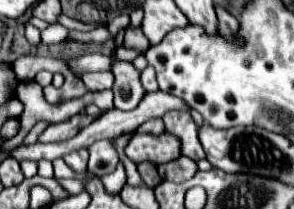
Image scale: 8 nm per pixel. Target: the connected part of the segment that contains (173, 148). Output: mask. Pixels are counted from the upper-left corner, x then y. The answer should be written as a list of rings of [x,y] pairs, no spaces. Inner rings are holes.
[[[134,133],[126,147],[126,155],[136,163],[142,163],[142,161],[168,163],[180,157],[180,143],[170,133],[162,133],[160,137]]]

